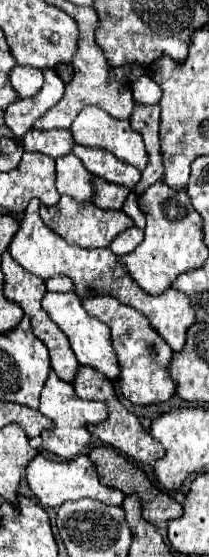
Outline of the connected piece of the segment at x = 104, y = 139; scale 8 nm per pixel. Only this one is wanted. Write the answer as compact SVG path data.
M85 106L73 121L70 131L77 144L81 144L81 146L97 146L97 148L109 150L111 154L115 154L115 158L119 158L125 164L135 166L137 170L145 170L145 166L149 164L149 154L145 150L143 138L141 138L139 132L135 132L131 128L129 120L115 120L115 118L111 118L107 112L103 112L97 106Z

